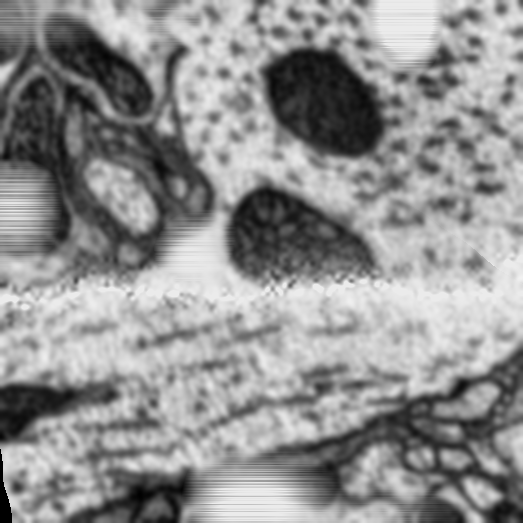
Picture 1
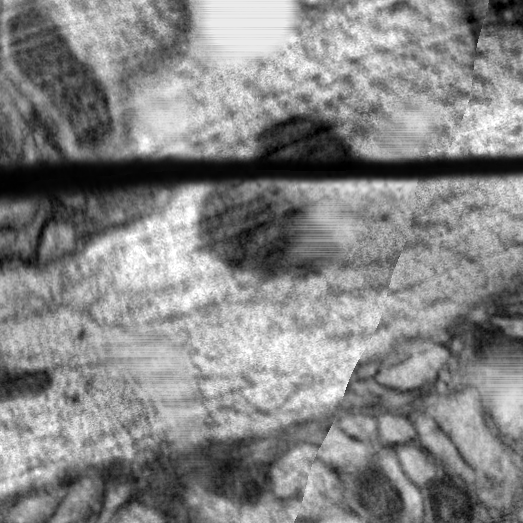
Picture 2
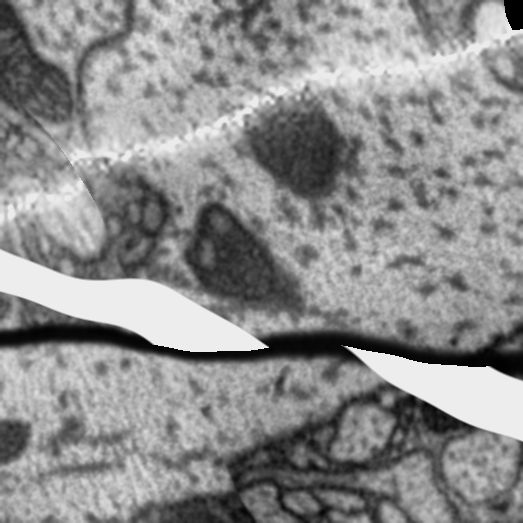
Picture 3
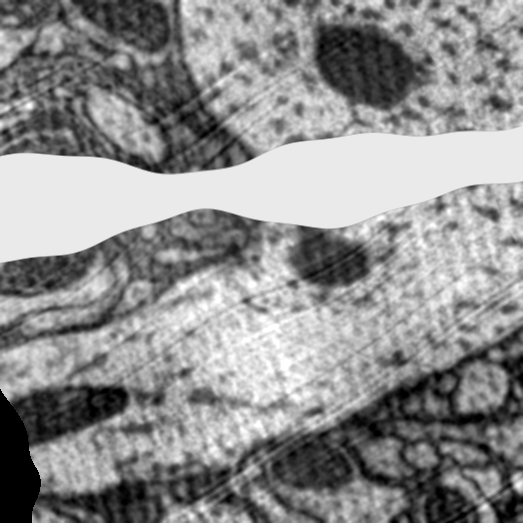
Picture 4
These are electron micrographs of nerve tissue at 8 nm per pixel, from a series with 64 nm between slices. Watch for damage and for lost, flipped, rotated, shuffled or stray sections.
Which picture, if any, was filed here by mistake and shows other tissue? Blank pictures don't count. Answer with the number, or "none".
none

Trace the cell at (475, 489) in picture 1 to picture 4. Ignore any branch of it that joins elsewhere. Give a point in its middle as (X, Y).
(488, 478)

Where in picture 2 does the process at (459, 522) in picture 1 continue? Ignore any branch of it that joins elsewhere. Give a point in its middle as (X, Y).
(379, 494)

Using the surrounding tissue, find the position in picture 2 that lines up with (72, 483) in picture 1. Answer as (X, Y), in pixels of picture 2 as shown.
(1, 465)

